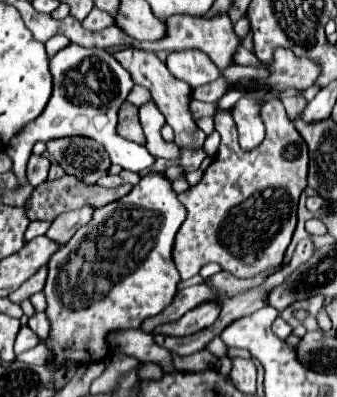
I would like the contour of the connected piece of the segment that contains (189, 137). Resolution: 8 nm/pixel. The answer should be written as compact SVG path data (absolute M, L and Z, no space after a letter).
M128 48L128 50L122 50L122 52L116 52L114 58L130 72L132 80L140 86L146 86L152 94L152 100L154 104L158 106L158 110L164 114L166 118L166 124L172 126L174 130L174 142L180 146L180 148L186 148L186 150L198 150L202 148L204 140L206 140L206 134L196 126L196 120L192 116L192 110L190 110L190 92L192 88L182 82L182 80L176 80L164 62L160 62L156 58L154 52L144 52L144 50L136 50L136 48Z

